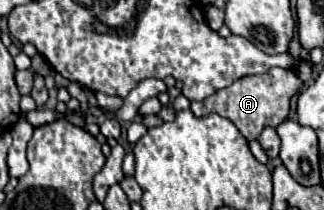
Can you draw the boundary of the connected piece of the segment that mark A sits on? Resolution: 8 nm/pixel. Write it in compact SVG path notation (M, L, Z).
M273 67L263 75L253 75L253 77L243 77L239 81L235 81L233 85L213 93L211 97L207 97L205 101L193 101L191 103L191 111L195 117L205 117L211 113L217 113L225 119L231 119L235 123L235 127L241 131L241 135L247 141L253 141L261 135L261 131L271 125L277 127L281 121L287 119L289 113L289 101L291 97L301 89L303 81L299 79L295 69L281 69L281 67Z

